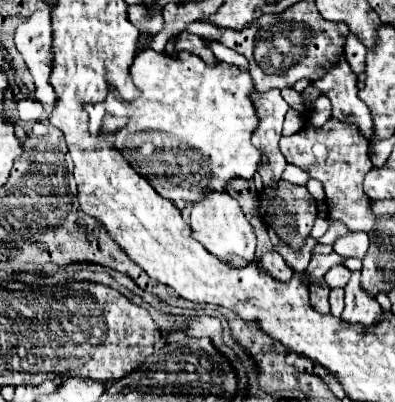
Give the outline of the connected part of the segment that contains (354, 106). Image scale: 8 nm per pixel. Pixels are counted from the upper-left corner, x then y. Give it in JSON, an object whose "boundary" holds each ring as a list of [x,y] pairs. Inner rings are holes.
{"boundary":[[[340,53],[338,61],[330,67],[330,71],[312,83],[332,101],[332,115],[342,121],[352,121],[360,127],[360,131],[370,137],[372,135],[372,117],[364,101],[358,99],[356,75],[352,73],[346,55]]]}

